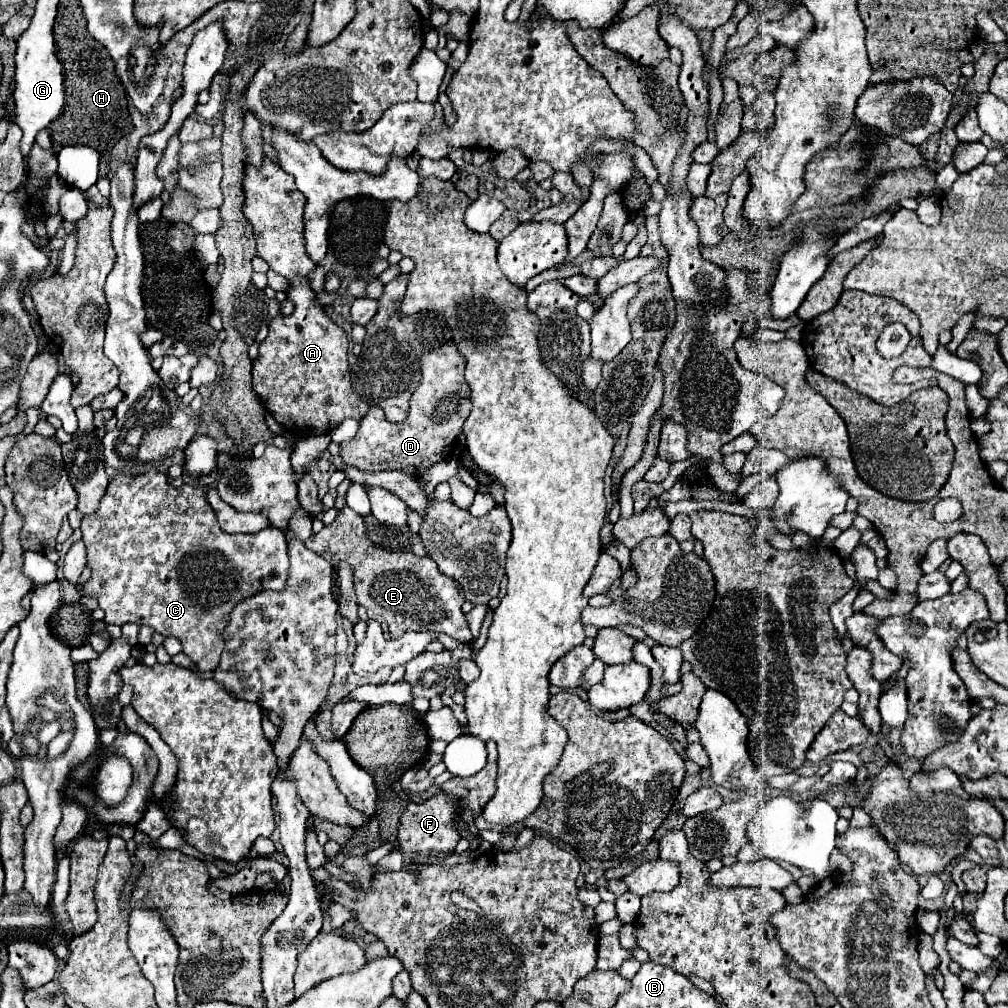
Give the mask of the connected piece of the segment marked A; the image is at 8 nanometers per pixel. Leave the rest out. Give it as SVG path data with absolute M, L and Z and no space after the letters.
M263 158L261 170L247 166L243 190L243 214L253 224L257 256L261 256L273 272L287 278L289 290L285 296L295 306L293 314L283 316L279 312L271 320L269 336L261 342L259 356L253 360L251 386L265 410L271 412L273 418L295 438L327 434L345 418L363 418L363 414L369 410L369 404L351 392L347 334L329 320L323 306L317 302L315 290L309 284L309 274L317 268L317 264L305 250L305 198L297 190L291 174L275 166L269 158Z

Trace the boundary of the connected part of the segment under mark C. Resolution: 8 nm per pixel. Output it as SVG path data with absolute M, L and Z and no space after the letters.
M151 468L139 474L117 474L109 480L99 508L83 516L81 532L87 546L91 578L83 586L85 596L93 596L105 612L107 624L139 622L151 626L161 636L175 636L183 644L183 652L203 670L213 670L219 664L223 640L219 634L227 626L229 612L235 602L259 590L283 590L289 578L289 560L285 536L279 528L265 528L257 534L227 534L219 528L211 510L205 488L201 486L171 486L159 470Z

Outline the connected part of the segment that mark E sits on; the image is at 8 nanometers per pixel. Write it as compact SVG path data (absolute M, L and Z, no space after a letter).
M349 506L339 510L331 526L325 526L319 534L313 534L307 540L307 548L317 554L329 552L335 558L335 567L336 562L343 558L353 566L357 604L363 604L367 608L369 618L389 628L391 640L409 630L441 632L465 644L473 640L469 622L461 612L465 596L459 584L453 578L441 574L437 564L429 556L415 556L411 552L389 552L373 546L365 538L363 518L355 514Z

